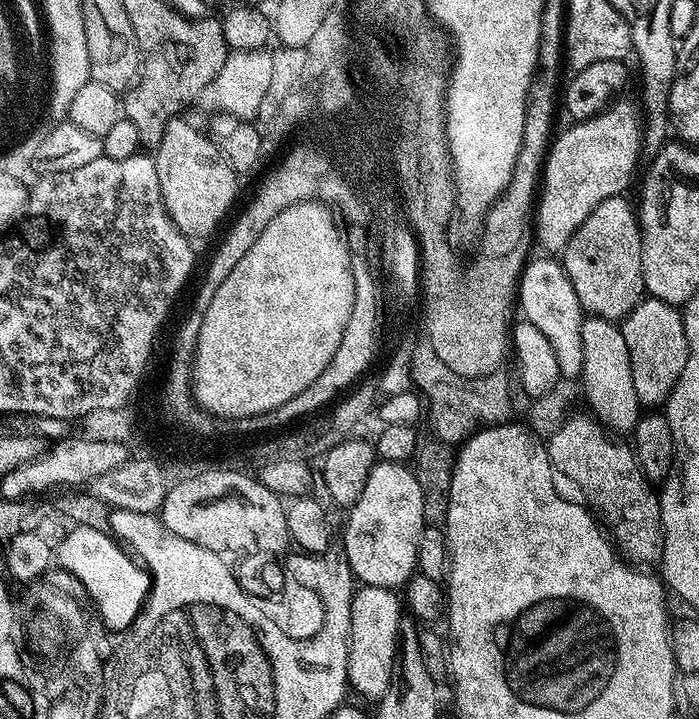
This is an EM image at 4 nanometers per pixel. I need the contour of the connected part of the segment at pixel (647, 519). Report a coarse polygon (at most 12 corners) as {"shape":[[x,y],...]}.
{"shape":[[595,419],[547,441],[552,467],[616,520],[625,561],[664,558],[660,497]]}

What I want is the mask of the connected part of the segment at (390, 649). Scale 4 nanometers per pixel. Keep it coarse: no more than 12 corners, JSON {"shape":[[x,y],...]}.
{"shape":[[357,587],[350,606],[348,683],[379,701],[392,681],[400,600]]}

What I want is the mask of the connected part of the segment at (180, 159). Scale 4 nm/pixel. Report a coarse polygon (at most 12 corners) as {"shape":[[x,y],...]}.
{"shape":[[184,118],[154,149],[162,202],[189,238],[236,200],[236,169]]}

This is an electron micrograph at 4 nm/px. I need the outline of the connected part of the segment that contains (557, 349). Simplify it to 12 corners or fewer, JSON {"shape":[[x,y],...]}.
{"shape":[[556,258],[529,259],[518,308],[565,381],[582,374],[584,307]]}

